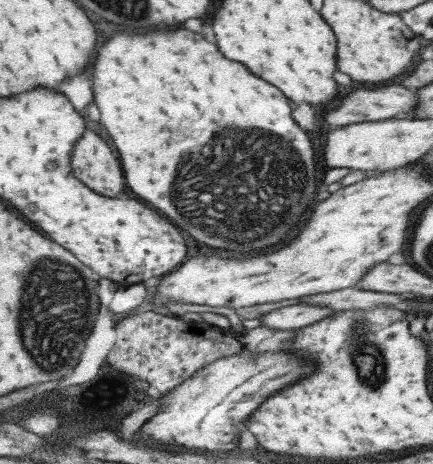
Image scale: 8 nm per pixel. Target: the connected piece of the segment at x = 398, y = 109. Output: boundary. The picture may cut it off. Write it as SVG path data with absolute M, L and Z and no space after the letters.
M400 84L386 85L375 89L354 89L348 95L344 95L338 105L333 105L330 111L324 111L322 117L324 117L325 125L328 123L330 128L342 127L350 123L404 118L417 105L415 97L417 97L417 93L414 89L402 87Z

